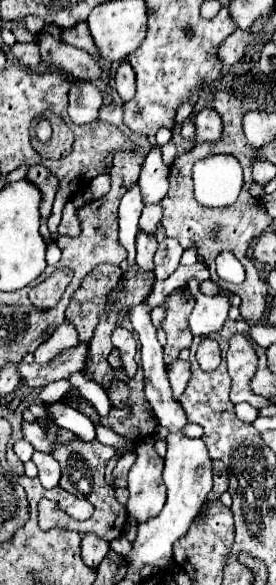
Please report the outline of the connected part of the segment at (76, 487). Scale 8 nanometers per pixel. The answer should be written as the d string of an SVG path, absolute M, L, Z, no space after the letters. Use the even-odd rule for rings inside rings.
M51 424L49 432L47 432L47 438L49 442L55 444L55 450L53 450L53 458L61 464L61 470L63 470L63 476L61 476L61 488L75 494L75 496L81 496L85 500L89 500L95 508L93 516L85 522L79 522L77 526L77 532L85 534L85 532L93 532L97 534L99 538L107 538L107 532L109 532L109 542L119 538L123 534L123 526L125 526L125 520L127 520L127 512L125 508L115 500L115 492L113 488L105 482L105 468L107 468L107 462L117 454L117 450L113 446L103 446L101 442L93 440L93 442L85 442L81 438L73 438L67 446L65 444L59 444L55 440L55 432L57 432L57 426Z

